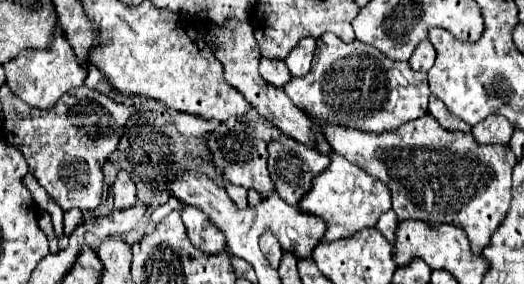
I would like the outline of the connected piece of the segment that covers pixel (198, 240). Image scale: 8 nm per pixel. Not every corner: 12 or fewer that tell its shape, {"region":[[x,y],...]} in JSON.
{"region":[[185,206],[183,222],[195,248],[225,250],[223,232],[199,208]]}

